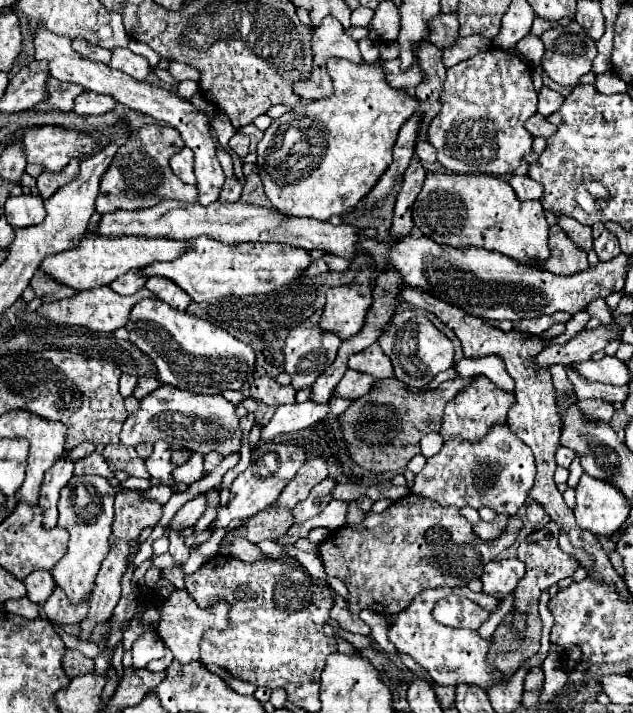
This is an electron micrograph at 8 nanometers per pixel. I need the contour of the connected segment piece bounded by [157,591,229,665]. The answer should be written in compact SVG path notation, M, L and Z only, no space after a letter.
M175 591L161 605L161 623L157 627L157 633L163 639L163 643L171 649L175 659L185 665L185 663L199 659L199 643L201 643L201 637L205 631L209 631L209 629L223 631L223 629L227 629L227 625L229 625L229 603L225 599L217 599L213 605L201 609L187 595L187 591Z

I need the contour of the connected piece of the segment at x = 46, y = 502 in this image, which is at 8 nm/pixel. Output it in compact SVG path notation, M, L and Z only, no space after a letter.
M61 457L47 473L41 485L41 497L39 507L43 509L43 525L45 529L53 529L57 525L57 501L59 491L69 483L73 477L73 463Z

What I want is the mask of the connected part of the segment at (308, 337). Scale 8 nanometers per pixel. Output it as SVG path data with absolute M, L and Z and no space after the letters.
M313 315L311 319L307 319L305 323L301 323L299 327L291 329L287 339L285 339L285 349L283 349L283 355L285 355L285 373L291 375L291 385L299 391L299 389L305 389L305 387L311 387L315 383L315 379L335 361L337 357L337 349L341 345L341 339L333 333L321 333L319 325L319 315Z

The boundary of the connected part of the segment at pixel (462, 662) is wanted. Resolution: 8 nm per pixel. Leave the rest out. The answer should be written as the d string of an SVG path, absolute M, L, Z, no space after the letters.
M457 587L457 589L425 589L423 593L419 593L411 605L407 609L403 609L401 613L395 615L393 625L389 627L389 641L397 647L397 651L401 655L409 655L415 663L419 663L423 669L429 671L431 679L437 685L477 685L481 689L489 689L495 685L501 685L507 681L507 675L501 673L499 669L493 669L493 665L489 663L487 655L489 655L489 641L491 639L483 639L477 631L469 631L469 629L449 629L445 625L439 625L433 617L431 617L431 609L435 607L437 599L447 597L447 595L463 595L473 599L477 605L481 605L487 611L497 611L499 607L499 599L495 599L493 595L487 593L473 593L469 587Z

